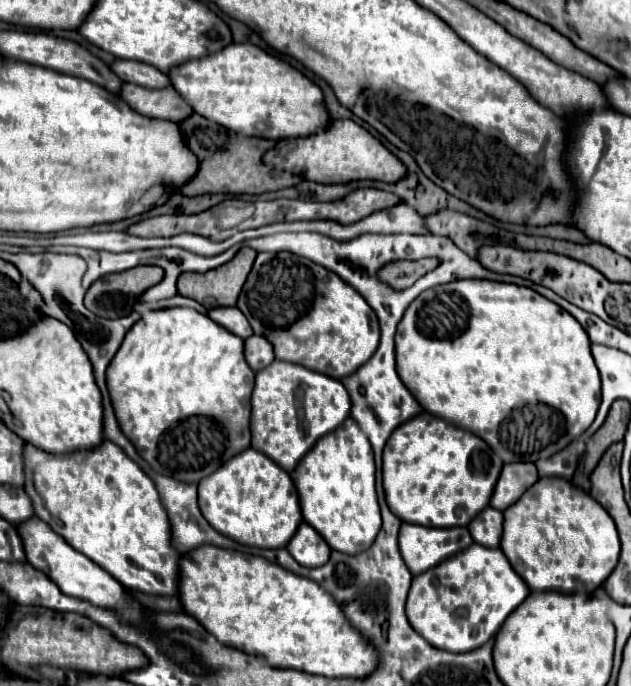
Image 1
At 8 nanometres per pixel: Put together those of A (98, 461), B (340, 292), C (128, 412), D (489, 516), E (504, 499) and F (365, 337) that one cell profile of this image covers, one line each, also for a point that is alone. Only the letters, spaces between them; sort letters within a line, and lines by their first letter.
A
B F
C
D
E

